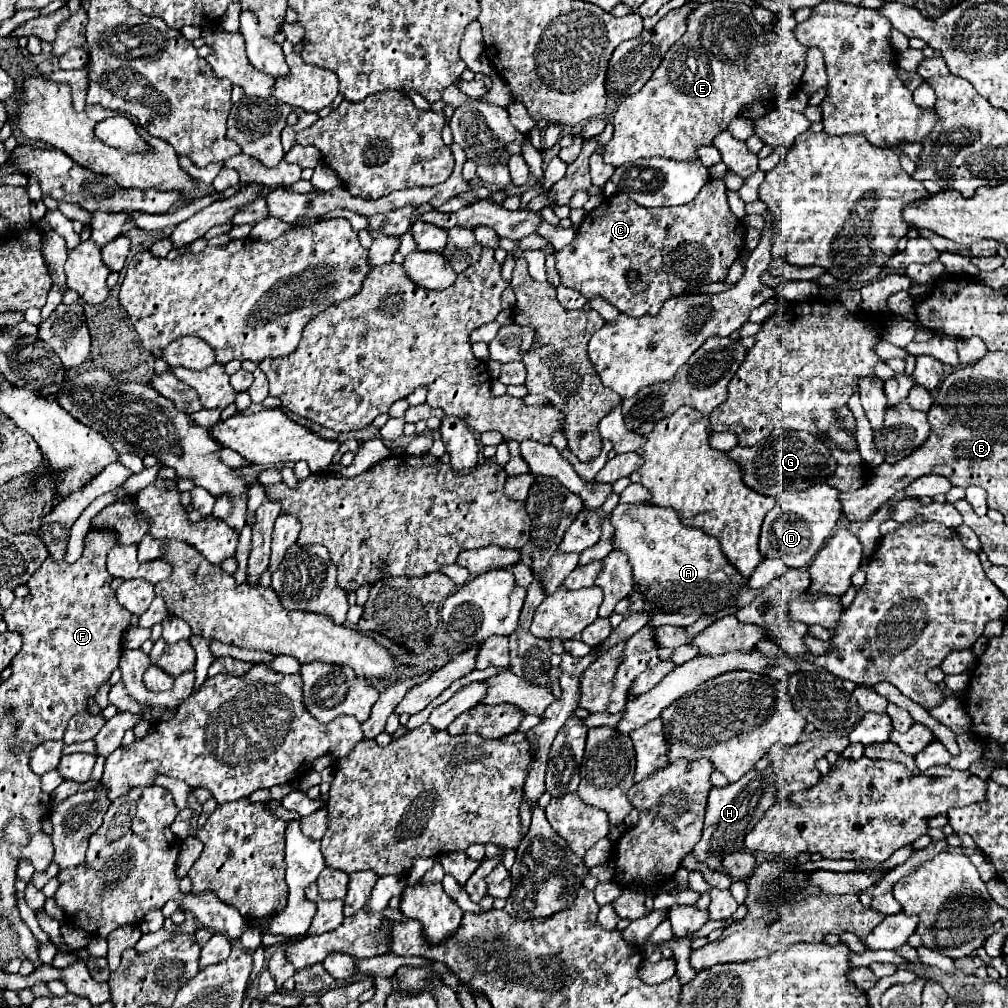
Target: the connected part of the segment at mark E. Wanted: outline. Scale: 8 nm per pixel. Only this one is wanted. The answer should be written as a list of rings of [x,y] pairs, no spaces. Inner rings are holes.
[[[701,3],[689,17],[687,33],[667,51],[659,69],[635,95],[629,95],[617,109],[613,117],[615,133],[607,143],[603,159],[609,165],[633,163],[641,157],[667,157],[667,159],[697,159],[697,149],[701,145],[711,145],[713,137],[729,127],[737,117],[739,109],[753,101],[787,99],[801,81],[805,71],[807,47],[801,45],[793,33],[779,39],[775,31],[765,31],[751,15],[751,7],[743,3]]]

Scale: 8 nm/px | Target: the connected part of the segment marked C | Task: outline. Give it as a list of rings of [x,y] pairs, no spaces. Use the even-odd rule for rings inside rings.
[[[721,179],[709,181],[703,191],[685,205],[663,207],[663,209],[643,209],[627,197],[627,193],[617,193],[609,197],[603,205],[587,213],[585,221],[577,229],[575,239],[555,253],[557,273],[561,285],[579,291],[583,297],[603,297],[621,313],[629,317],[657,315],[667,297],[677,297],[689,293],[693,287],[723,283],[731,263],[741,255],[745,247],[745,225],[737,219],[727,203],[727,187]],[[635,271],[635,281],[629,281],[629,273]]]

